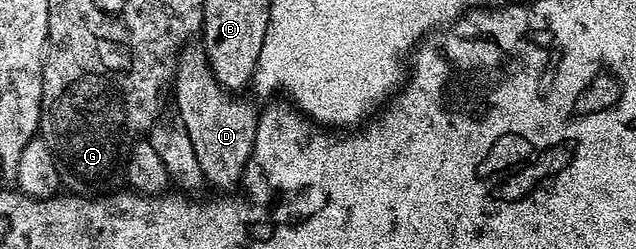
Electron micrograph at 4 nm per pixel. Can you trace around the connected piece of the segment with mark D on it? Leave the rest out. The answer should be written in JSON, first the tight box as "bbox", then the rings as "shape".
{"bbox":[171,47,257,190],"shape":[[[193,47],[182,48],[177,57],[177,70],[171,85],[171,96],[173,92],[177,99],[175,112],[183,118],[183,126],[187,126],[187,135],[191,137],[195,158],[199,158],[199,170],[205,175],[205,184],[221,188],[217,190],[233,190],[240,185],[241,175],[253,153],[257,116],[213,77],[204,47]]]}

